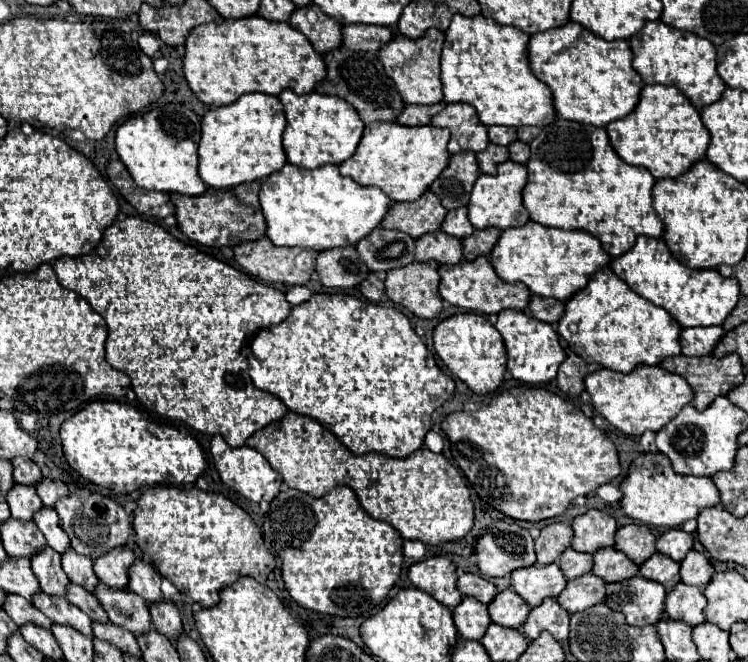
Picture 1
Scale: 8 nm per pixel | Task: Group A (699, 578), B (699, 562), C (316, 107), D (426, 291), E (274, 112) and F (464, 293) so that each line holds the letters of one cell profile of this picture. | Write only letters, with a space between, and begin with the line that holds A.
A B
C
D
E
F

